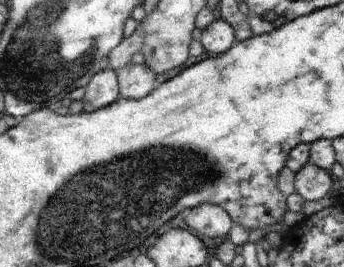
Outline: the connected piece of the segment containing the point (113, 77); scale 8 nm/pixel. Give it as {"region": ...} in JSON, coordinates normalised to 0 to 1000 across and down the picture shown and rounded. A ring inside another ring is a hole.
{"region":[[[320,255],[282,273],[247,330],[238,367],[241,416],[276,419],[349,378],[355,367],[343,281],[334,262]]]}

